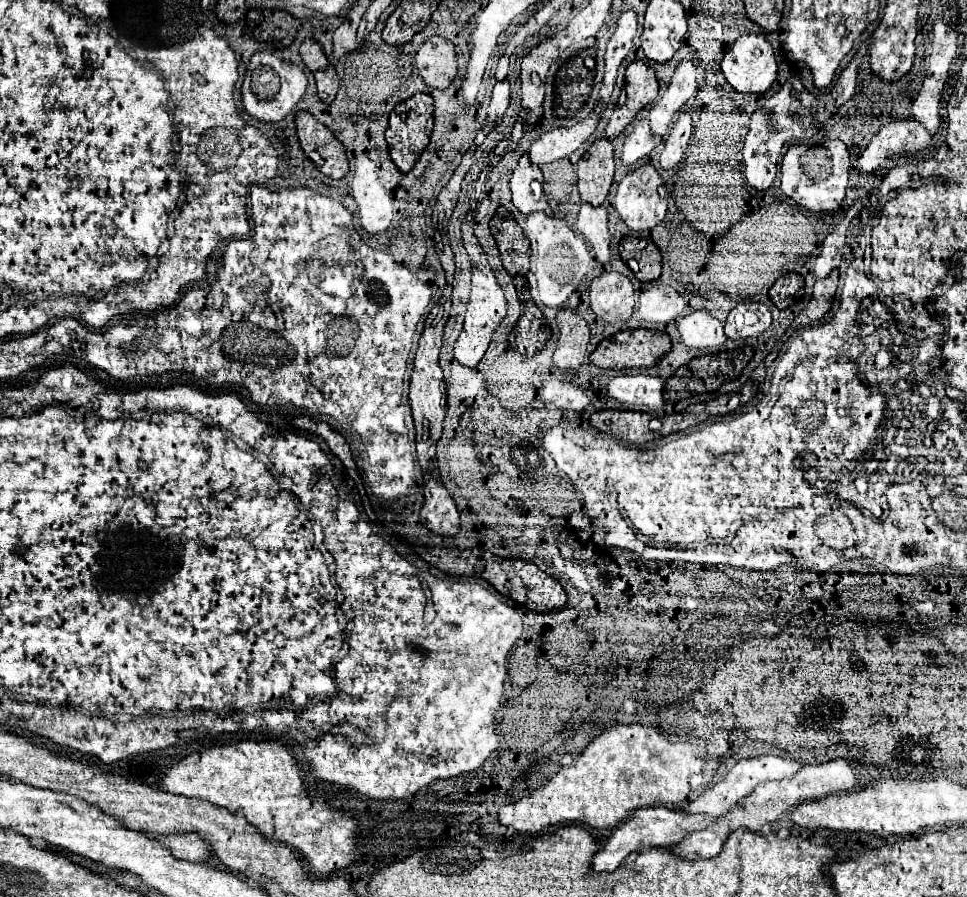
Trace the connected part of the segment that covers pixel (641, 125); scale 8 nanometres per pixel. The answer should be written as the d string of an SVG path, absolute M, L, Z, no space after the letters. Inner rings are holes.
M646 110L646 115L642 115L639 121L635 121L631 133L625 137L621 159L631 161L631 163L647 159L649 153L661 143L661 137L651 133L647 119L649 120L649 110Z

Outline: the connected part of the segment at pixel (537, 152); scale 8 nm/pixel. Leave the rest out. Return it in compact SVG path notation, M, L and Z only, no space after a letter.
M591 113L587 119L579 121L573 127L561 127L561 129L551 129L543 133L529 147L529 159L535 165L543 165L543 163L551 163L571 155L573 151L579 149L583 141L587 141L587 137L595 131L597 123L599 123L599 117Z

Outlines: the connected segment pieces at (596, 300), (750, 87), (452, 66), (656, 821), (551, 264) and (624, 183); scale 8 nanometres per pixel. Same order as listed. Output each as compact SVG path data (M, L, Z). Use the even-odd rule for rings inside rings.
M601 273L591 283L591 309L607 323L627 321L633 313L633 283L621 273Z
M763 35L739 37L723 55L721 71L739 93L765 93L777 79L773 47Z
M443 37L427 39L415 55L417 71L425 85L445 89L457 75L455 45Z
M645 807L645 809L637 809L629 819L621 821L611 835L601 843L599 851L593 855L591 859L591 869L595 871L615 871L623 859L637 851L637 849L645 849L645 847L673 847L679 841L683 841L687 835L705 829L713 819L707 815L687 815L675 809L667 809L667 807Z
M545 213L523 215L523 233L531 241L531 251L533 251L531 271L539 275L541 279L539 283L545 283L545 287L541 287L545 303L553 303L553 307L557 303L557 307L561 307L587 273L587 267L591 263L587 243L579 235L575 235L575 231L565 221L547 217Z
M645 163L621 179L617 193L615 193L615 199L613 199L613 205L615 205L617 213L621 215L621 219L633 231L649 231L657 223L661 223L665 213L667 213L667 195L665 193L667 193L667 187L665 187L663 179L659 177L659 173L655 171L655 167Z

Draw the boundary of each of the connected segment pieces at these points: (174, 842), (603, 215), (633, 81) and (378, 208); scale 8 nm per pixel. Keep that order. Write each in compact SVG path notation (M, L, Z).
M181 833L181 835L167 835L167 837L157 837L163 845L167 845L173 855L177 859L185 859L185 861L207 861L209 857L213 857L211 847L195 833Z
M581 203L579 217L577 217L577 227L585 235L585 239L591 243L591 247L593 247L593 251L599 257L601 263L609 261L611 235L609 235L607 219L609 219L609 213L603 205L593 207L593 205Z
M643 61L631 63L625 71L623 91L625 91L625 103L621 107L619 105L615 107L615 113L611 115L605 127L605 135L609 139L623 133L623 129L633 121L633 117L657 97L659 83L655 79L655 71Z
M355 155L353 157L353 165L351 165L351 195L359 207L359 219L361 225L367 233L383 233L393 219L393 193L395 193L395 183L401 177L401 171L395 167L393 161L389 161L391 165L387 169L379 167L373 159L369 159L367 155Z

